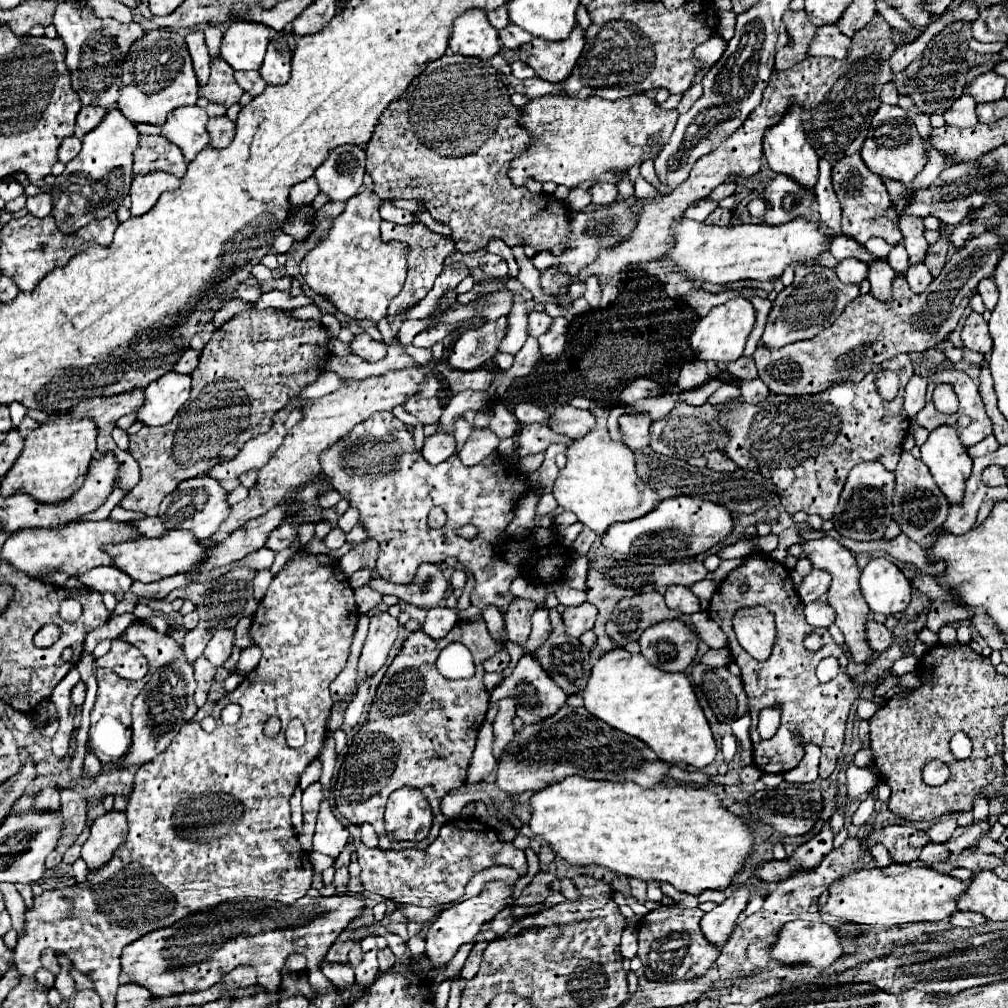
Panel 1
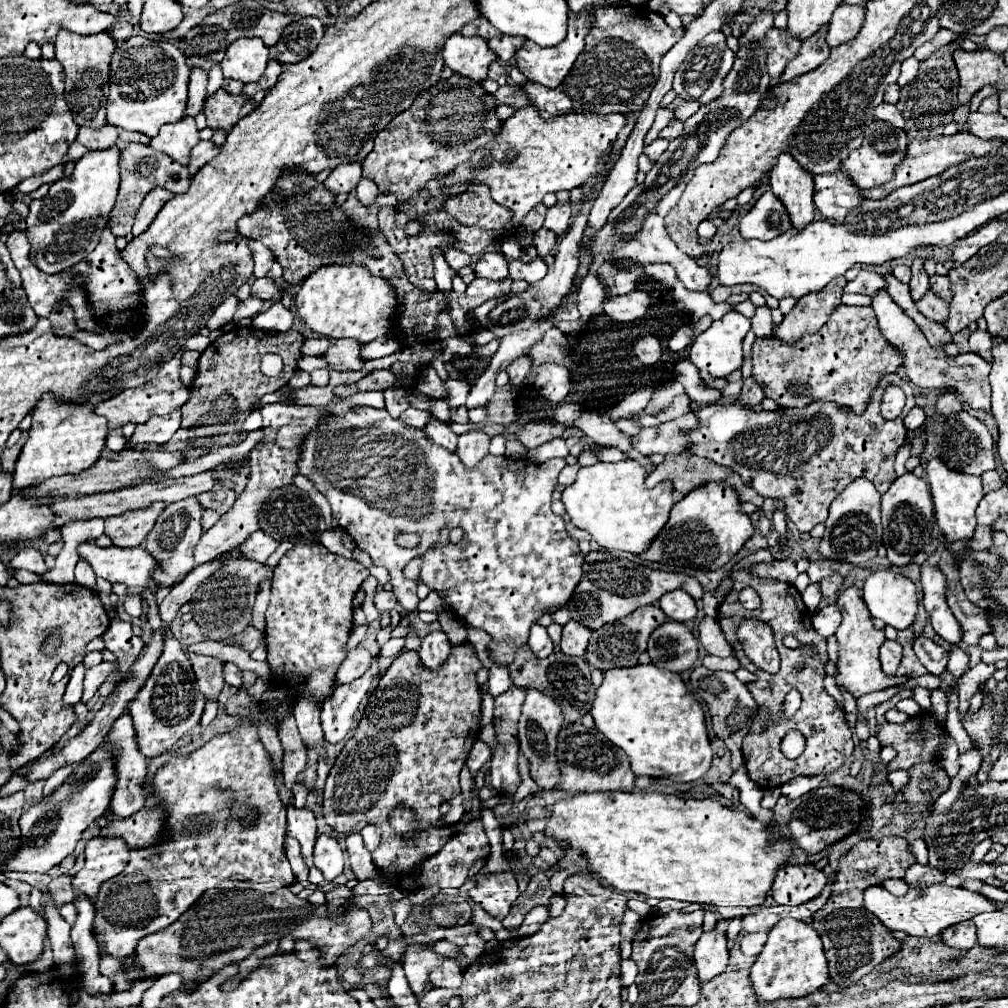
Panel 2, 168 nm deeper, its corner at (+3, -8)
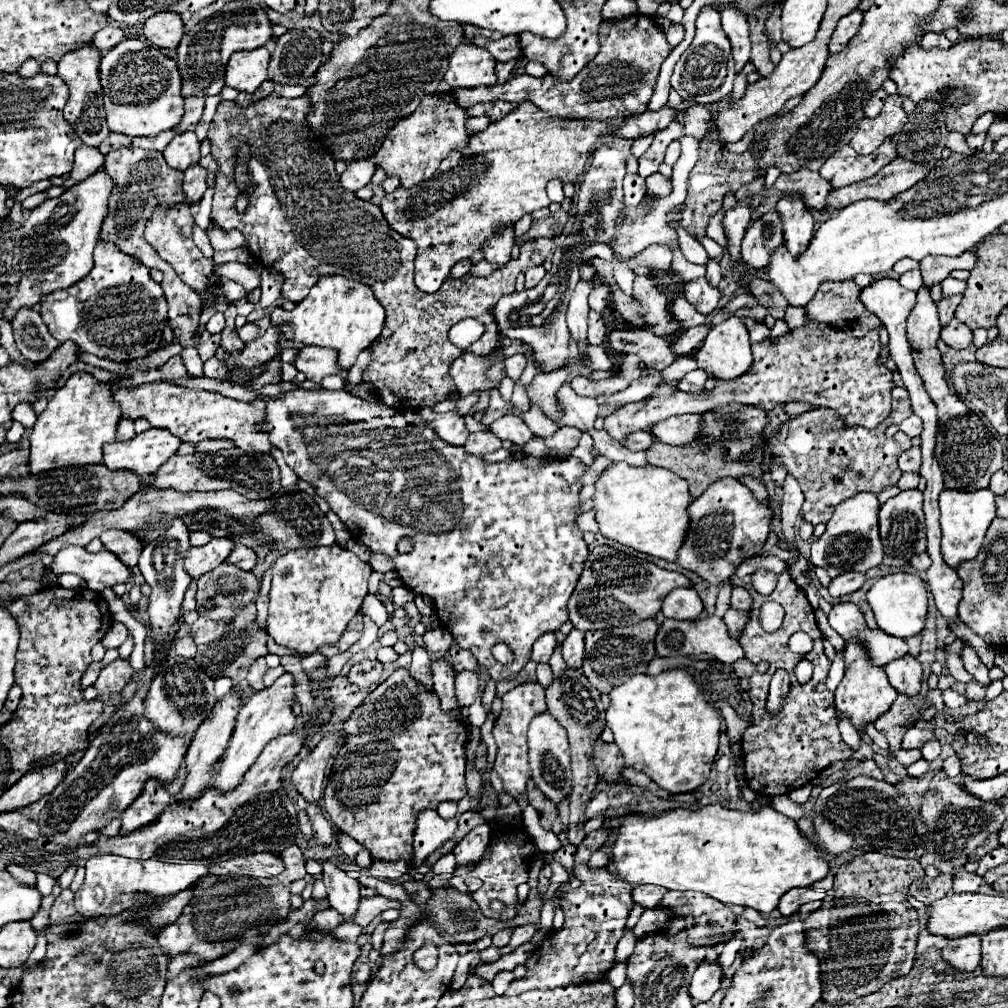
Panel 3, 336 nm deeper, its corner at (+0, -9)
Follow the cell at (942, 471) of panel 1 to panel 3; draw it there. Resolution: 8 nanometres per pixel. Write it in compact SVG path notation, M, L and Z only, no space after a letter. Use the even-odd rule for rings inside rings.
M989 488L979 490L979 492L955 492L955 490L943 490L939 496L939 506L941 506L941 554L943 560L951 566L957 568L959 564L973 560L983 544L983 536L995 518L995 500L997 494L993 494Z

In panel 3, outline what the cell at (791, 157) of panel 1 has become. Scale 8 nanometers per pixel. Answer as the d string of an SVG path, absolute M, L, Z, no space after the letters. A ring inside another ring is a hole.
M783 196L775 212L779 214L783 222L783 238L787 250L797 258L805 252L809 246L809 240L813 238L813 216L805 208L803 200L793 200L795 196Z

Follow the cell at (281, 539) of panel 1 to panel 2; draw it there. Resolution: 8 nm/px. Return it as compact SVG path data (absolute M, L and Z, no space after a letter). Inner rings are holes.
M256 531L250 535L250 539L244 545L240 545L240 549L242 549L244 557L254 559L258 563L266 563L278 545L280 543L276 539L272 539L270 535L266 535L264 531Z

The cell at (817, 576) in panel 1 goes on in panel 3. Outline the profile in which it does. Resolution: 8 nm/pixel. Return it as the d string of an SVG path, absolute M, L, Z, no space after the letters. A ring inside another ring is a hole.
M845 572L837 578L831 580L831 586L829 586L829 594L833 598L839 598L839 596L845 596L845 594L853 594L857 592L863 584L865 584L865 574L863 572Z

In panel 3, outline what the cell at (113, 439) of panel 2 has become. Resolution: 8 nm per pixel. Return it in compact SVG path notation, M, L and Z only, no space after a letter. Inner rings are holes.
M123 418L119 422L119 428L117 428L117 440L129 440L135 436L135 428L133 428L133 420L129 418Z

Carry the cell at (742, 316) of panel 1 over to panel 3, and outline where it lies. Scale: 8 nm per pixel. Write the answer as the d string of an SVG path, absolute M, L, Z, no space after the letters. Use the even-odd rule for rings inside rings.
M733 316L713 326L695 356L699 370L717 380L735 380L749 372L753 364L751 342L741 318Z

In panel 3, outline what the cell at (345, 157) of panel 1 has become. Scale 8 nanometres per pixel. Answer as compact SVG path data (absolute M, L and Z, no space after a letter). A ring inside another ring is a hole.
M359 160L359 162L351 162L345 172L341 174L341 186L345 190L359 190L363 186L367 186L371 182L371 176L375 172L375 164L369 160Z

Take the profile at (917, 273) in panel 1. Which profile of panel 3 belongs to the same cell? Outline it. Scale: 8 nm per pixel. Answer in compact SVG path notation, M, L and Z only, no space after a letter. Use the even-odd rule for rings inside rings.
M955 318L947 328L941 330L941 340L953 350L965 350L973 344L973 332Z

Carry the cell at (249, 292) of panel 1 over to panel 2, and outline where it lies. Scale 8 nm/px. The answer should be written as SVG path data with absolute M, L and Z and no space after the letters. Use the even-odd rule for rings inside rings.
M228 297L216 311L214 311L214 315L210 317L210 321L206 323L206 327L210 327L210 329L220 329L222 325L226 325L228 321L232 321L232 317L234 317L234 313L236 313L236 307L238 307L238 297Z

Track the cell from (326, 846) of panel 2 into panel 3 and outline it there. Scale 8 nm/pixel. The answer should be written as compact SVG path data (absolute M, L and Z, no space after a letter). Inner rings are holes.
M323 862L323 882L329 892L329 906L335 908L345 920L351 920L359 908L359 888L361 884L349 878L341 868L333 866L333 862Z

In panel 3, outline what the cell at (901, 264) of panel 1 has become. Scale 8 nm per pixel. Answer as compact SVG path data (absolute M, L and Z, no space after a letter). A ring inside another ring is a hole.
M909 270L905 272L901 278L899 278L901 286L905 286L907 290L913 290L917 292L921 288L921 276L919 276L919 270Z

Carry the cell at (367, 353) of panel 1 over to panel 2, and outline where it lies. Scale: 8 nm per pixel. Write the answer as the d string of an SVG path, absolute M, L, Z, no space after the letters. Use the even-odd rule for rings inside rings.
M338 339L324 357L336 371L360 371L366 363L360 357L360 343L356 339Z

